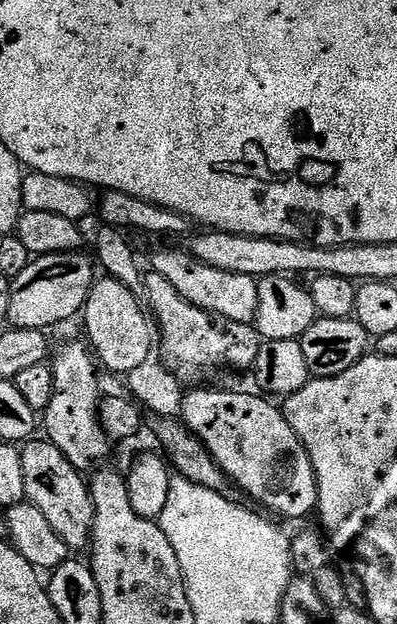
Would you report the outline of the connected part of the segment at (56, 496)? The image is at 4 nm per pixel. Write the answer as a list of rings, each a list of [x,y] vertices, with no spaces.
[[[30,440],[20,447],[23,456],[23,484],[25,497],[43,516],[47,516],[47,524],[55,528],[70,548],[77,552],[90,545],[93,537],[93,501],[89,495],[89,482],[82,471],[71,464],[48,440]]]

